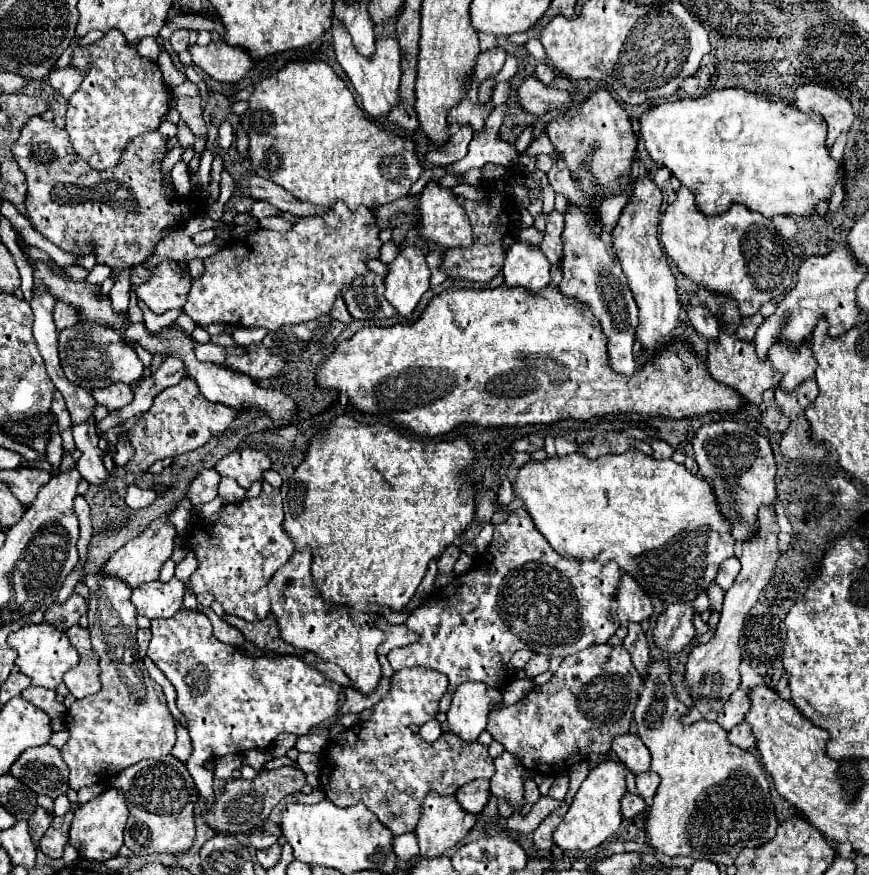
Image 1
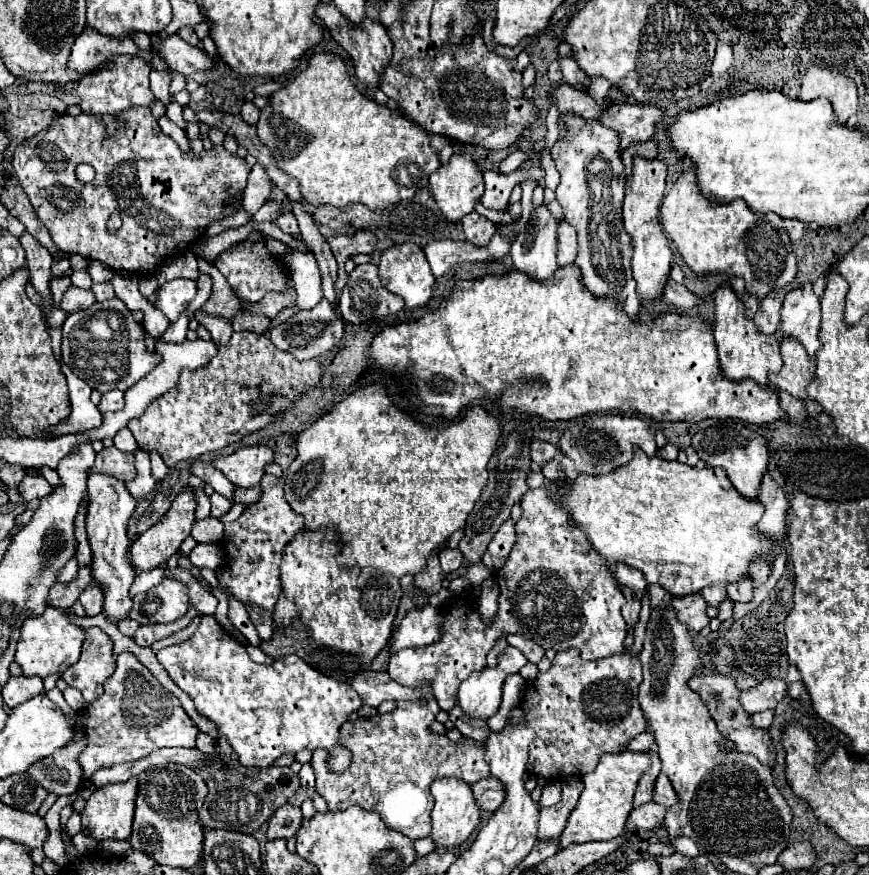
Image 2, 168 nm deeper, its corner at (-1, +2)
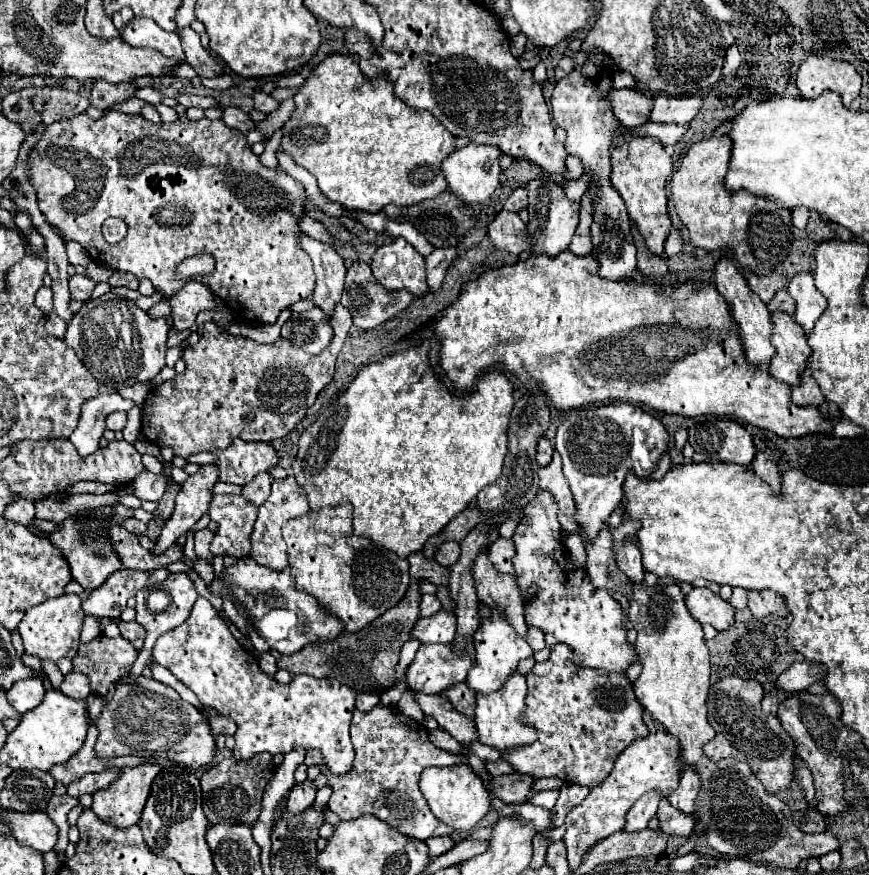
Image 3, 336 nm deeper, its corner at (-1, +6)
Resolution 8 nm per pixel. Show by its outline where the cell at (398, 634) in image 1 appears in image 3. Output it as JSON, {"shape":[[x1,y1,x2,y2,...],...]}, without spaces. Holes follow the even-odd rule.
{"shape":[[440,610,434,616,418,618,410,636,420,642,452,642,456,634,456,616,452,612]]}

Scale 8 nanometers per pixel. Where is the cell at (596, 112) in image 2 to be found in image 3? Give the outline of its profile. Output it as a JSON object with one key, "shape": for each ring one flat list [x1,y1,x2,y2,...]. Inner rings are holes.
{"shape":[[624,88,624,90,610,90,606,94,606,100,610,102,614,116,626,128,634,128,634,126,646,124,646,118,650,114,650,106,652,106,652,98,650,96,644,96,642,92]]}

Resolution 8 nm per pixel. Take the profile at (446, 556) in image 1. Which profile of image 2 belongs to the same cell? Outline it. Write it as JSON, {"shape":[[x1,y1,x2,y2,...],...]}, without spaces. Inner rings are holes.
{"shape":[[444,548,444,550,440,552,440,566,442,566,444,572,458,570,460,564,462,564,462,552,460,552,458,548,456,548,456,550,452,550,452,548]]}

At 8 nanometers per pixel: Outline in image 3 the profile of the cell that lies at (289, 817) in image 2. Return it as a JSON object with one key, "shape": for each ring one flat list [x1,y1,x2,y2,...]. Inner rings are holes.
{"shape":[[302,782,302,784,296,784,292,790,290,790,290,796,288,796,288,802,286,802,286,810,290,814,300,814,304,812,316,798,316,788,314,788,314,782]]}

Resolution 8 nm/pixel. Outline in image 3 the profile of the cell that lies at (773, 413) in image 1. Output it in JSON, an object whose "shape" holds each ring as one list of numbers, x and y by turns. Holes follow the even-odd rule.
{"shape":[[804,370,802,382,792,388,792,402,796,406,818,406,824,402,824,396,822,396,818,384,814,382,810,370]]}

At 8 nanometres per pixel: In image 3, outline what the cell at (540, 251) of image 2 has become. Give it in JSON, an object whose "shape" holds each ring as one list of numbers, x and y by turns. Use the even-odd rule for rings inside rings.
{"shape":[[534,178,532,182,528,182,526,190,528,190,528,214,530,214,526,228,528,228,530,238,536,240,530,254,534,254,534,256,544,254,544,256,554,258,560,252,564,252,568,248,568,244,572,242,574,230,578,226,580,206,576,202,570,202,564,196,564,190,560,186,556,186,554,180,550,180,550,178]]}

